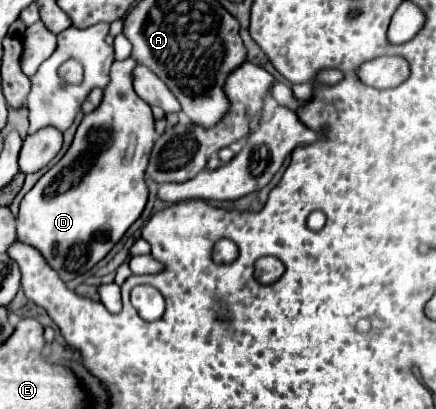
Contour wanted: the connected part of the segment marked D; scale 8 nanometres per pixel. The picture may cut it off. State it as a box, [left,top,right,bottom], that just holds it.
[16,57,154,281]

